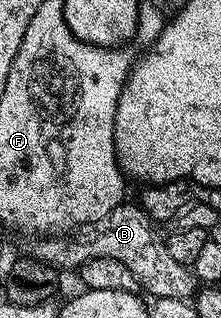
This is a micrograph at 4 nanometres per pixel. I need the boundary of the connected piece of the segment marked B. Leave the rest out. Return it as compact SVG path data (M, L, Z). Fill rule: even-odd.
M122 202L115 210L111 210L111 214L107 214L107 218L99 218L99 222L79 224L68 234L53 234L38 239L41 241L33 248L32 259L50 264L57 270L80 270L84 264L91 262L91 258L115 258L115 262L123 262L123 266L135 274L138 285L142 289L146 288L150 297L188 301L199 288L192 271L186 265L175 262L164 239L153 233L154 225L149 217L136 203L129 203Z

